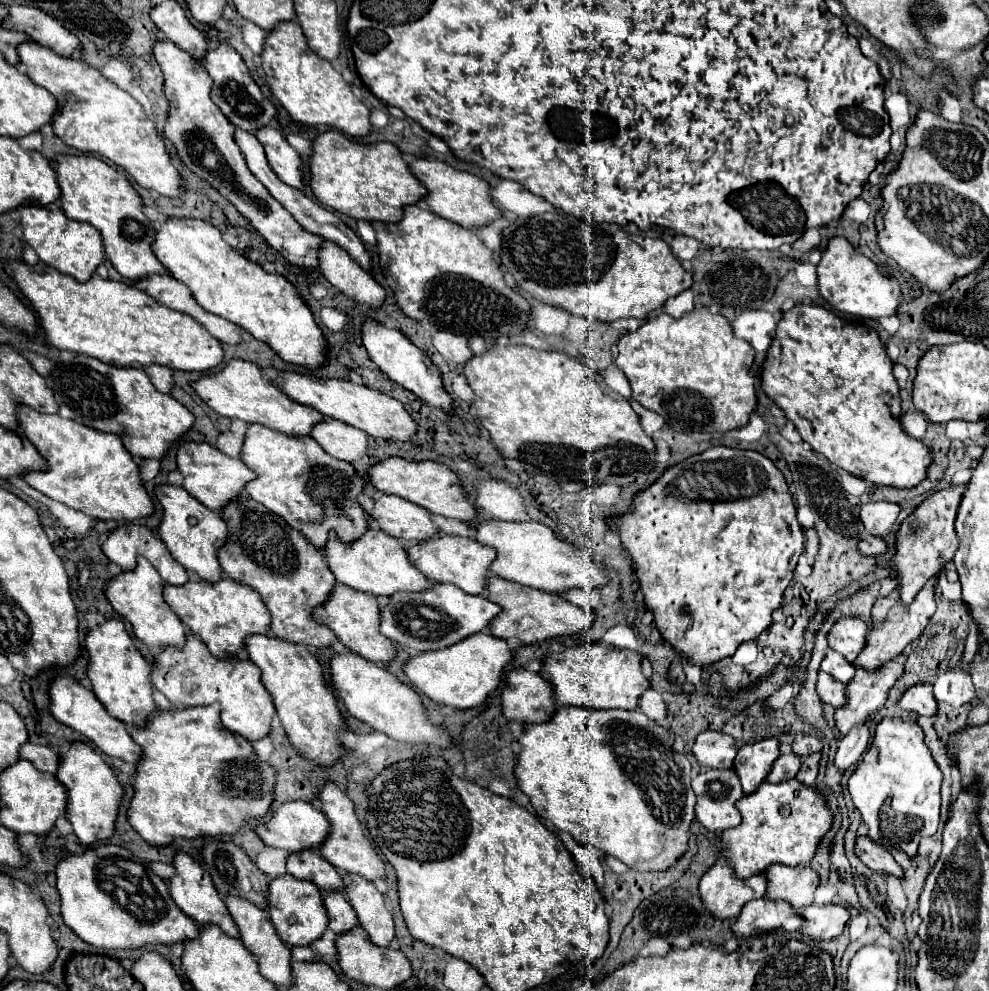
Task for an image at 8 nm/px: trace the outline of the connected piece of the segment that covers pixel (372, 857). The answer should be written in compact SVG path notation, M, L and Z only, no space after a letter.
M324 782L324 786L316 794L316 800L320 802L322 812L330 820L330 832L328 832L326 840L320 844L318 852L340 872L360 874L368 880L384 878L384 862L380 860L378 852L372 848L370 840L364 836L364 830L362 830L362 826L354 814L354 804L346 796L346 792L340 790L334 782Z

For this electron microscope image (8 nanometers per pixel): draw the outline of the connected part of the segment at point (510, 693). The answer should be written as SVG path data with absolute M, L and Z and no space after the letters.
M516 668L506 676L506 686L500 694L502 712L516 722L544 722L556 712L550 684L534 672Z

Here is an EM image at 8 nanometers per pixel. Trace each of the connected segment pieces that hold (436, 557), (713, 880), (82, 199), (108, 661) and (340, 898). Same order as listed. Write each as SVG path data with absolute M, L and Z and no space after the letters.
M440 536L422 540L410 548L406 548L410 562L432 582L454 584L468 594L482 594L484 592L484 576L488 576L488 566L496 558L496 550L476 542L474 538L462 536Z
M716 860L716 864L700 878L700 900L714 918L734 920L746 902L758 900L764 894L764 874L738 880L724 860Z
M84 154L56 156L54 170L60 184L60 202L64 214L76 222L88 222L100 232L104 254L120 276L144 278L148 274L166 272L150 248L154 240L154 226L142 214L142 200L122 172L116 172L106 162Z
M106 620L104 624L88 630L86 634L86 652L88 666L86 674L92 682L92 692L104 704L104 708L118 720L126 724L144 724L158 706L152 700L152 684L150 684L150 666L136 650L132 638L128 636L124 624L120 620Z
M340 890L328 892L328 894L324 896L324 906L326 906L328 918L330 918L328 928L330 928L334 934L342 934L342 932L358 926L356 912L354 912L354 908L348 904L346 896L344 896Z

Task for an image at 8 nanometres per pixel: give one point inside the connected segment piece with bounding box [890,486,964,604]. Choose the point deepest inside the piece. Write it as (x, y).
(926, 542)

